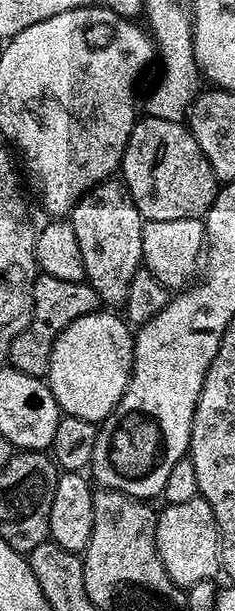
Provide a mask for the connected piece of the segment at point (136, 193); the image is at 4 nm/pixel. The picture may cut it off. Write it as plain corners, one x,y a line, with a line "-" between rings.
138,118
131,129
131,137
127,141
125,151
121,154
119,171
120,174
125,174
123,176
125,188
129,191
133,204
139,209
142,220
179,221
204,216
219,190
219,180
213,175
207,157
203,157
197,139
189,132
185,123
175,121

